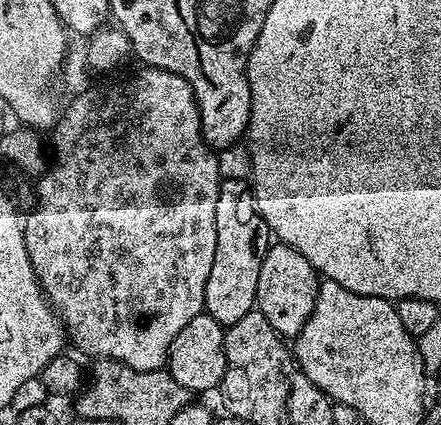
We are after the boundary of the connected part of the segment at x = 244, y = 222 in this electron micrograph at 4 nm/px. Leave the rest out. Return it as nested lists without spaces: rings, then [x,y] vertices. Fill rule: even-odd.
[[[222,180],[216,198],[216,258],[212,262],[212,274],[208,274],[208,286],[204,290],[205,315],[216,318],[220,325],[228,326],[232,322],[240,322],[244,314],[255,311],[260,266],[271,243],[270,227],[255,208],[247,181]]]

